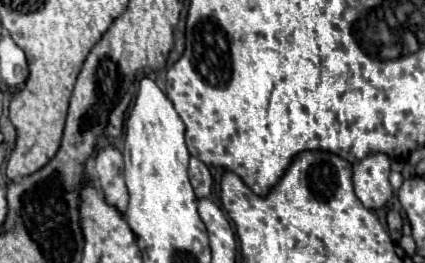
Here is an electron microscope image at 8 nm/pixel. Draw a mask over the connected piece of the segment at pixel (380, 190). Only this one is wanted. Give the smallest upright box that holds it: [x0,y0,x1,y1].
[354,154,392,210]

